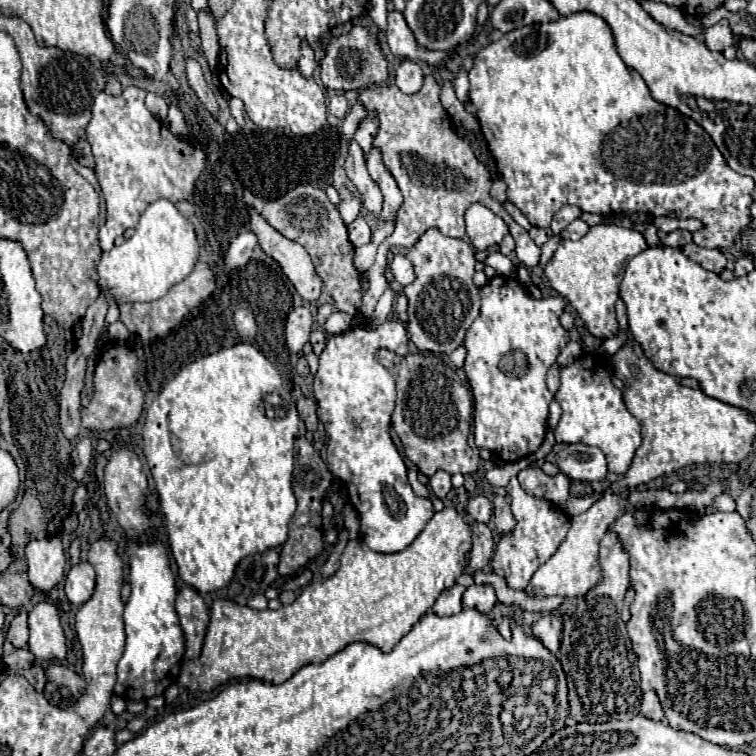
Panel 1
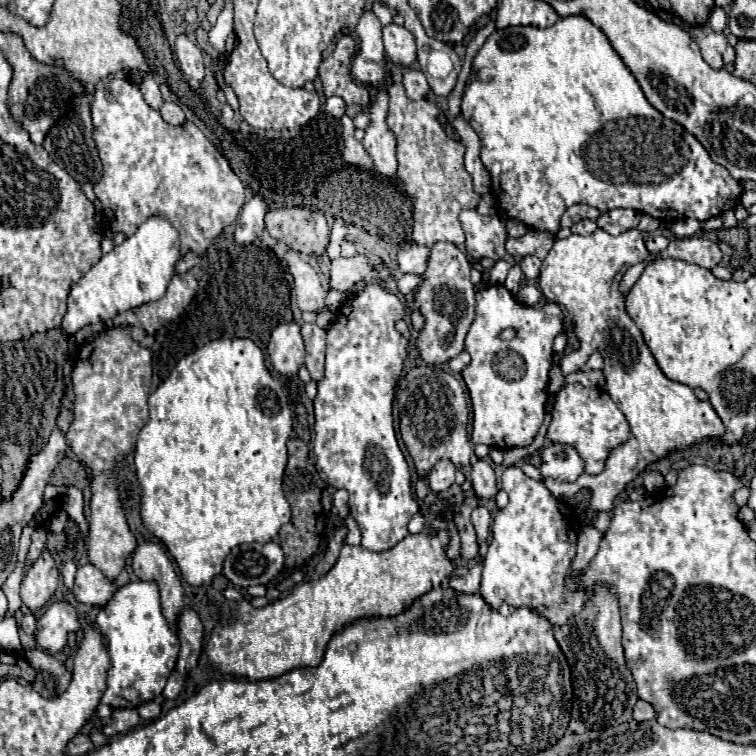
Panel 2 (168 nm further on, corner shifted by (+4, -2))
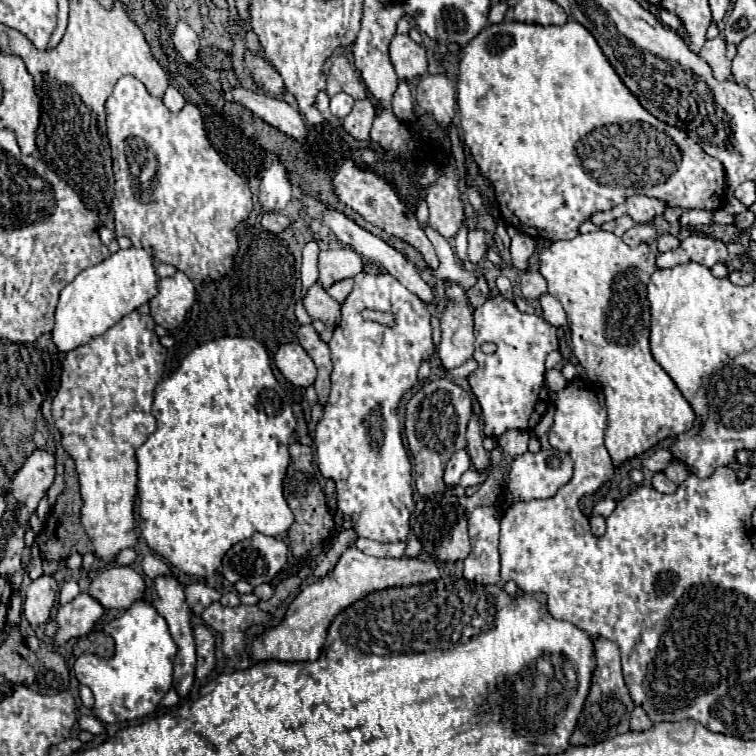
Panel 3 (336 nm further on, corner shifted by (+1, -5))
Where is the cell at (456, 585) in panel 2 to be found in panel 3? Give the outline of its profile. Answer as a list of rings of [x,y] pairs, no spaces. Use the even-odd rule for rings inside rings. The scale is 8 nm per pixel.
[[[479,506],[469,516],[471,552],[463,560],[463,574],[473,582],[499,584],[499,512],[493,506]]]

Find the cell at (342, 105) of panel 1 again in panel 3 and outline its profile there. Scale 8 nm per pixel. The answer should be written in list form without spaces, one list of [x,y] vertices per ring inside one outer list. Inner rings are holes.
[[[345,92],[335,94],[335,96],[331,98],[331,110],[333,110],[333,114],[335,114],[335,116],[345,118],[345,116],[351,112],[353,102],[355,102],[355,100],[353,100],[349,94],[345,94]]]

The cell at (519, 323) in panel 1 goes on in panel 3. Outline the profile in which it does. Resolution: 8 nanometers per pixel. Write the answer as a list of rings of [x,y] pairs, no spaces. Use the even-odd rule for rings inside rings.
[[[503,296],[487,300],[475,308],[475,360],[479,368],[469,376],[473,394],[477,396],[483,418],[485,436],[501,436],[505,430],[533,430],[547,410],[549,390],[545,386],[547,352],[559,348],[557,330],[547,326],[539,314],[523,314]],[[481,344],[495,344],[493,354],[485,354]]]

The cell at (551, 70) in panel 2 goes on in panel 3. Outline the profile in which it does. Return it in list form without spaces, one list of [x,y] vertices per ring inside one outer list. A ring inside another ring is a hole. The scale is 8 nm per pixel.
[[[569,20],[565,26],[541,26],[541,24],[527,24],[527,22],[499,22],[485,26],[471,42],[467,42],[461,50],[459,60],[459,74],[457,74],[457,106],[463,126],[463,138],[465,146],[471,150],[473,160],[477,162],[481,174],[489,180],[493,194],[499,202],[501,218],[519,228],[525,234],[533,234],[535,230],[541,232],[543,238],[555,242],[555,240],[571,240],[573,232],[579,230],[583,222],[591,218],[595,212],[611,210],[613,206],[625,202],[625,198],[633,194],[653,196],[653,198],[667,198],[671,206],[683,206],[683,208],[721,208],[725,204],[725,168],[719,160],[711,158],[703,152],[703,148],[691,140],[683,130],[673,128],[665,122],[659,122],[653,114],[643,110],[643,106],[637,102],[637,98],[619,82],[619,76],[615,74],[613,66],[607,62],[603,52],[599,50],[599,44],[587,32],[579,22]]]

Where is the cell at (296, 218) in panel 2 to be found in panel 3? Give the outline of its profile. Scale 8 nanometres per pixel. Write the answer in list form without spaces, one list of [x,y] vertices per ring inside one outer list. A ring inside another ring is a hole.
[[[265,212],[263,218],[261,218],[261,224],[263,224],[263,228],[267,232],[279,234],[279,232],[283,232],[289,226],[289,218],[279,214],[279,212]]]

